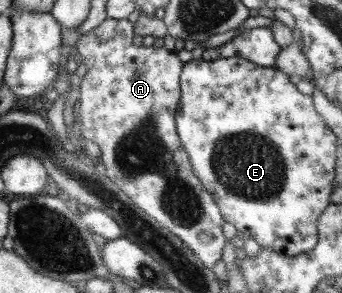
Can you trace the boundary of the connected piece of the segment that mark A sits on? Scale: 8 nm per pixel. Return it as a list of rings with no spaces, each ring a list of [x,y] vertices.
[[[105,18],[95,29],[90,33],[85,33],[85,36],[79,37],[77,42],[72,47],[72,52],[77,55],[77,58],[81,59],[81,63],[87,68],[83,75],[83,79],[79,86],[79,101],[75,105],[73,117],[77,119],[80,125],[81,137],[84,140],[89,140],[95,143],[99,148],[99,155],[101,155],[101,171],[107,176],[116,186],[121,190],[131,203],[136,208],[144,211],[149,217],[157,221],[159,225],[162,225],[164,229],[167,229],[172,235],[175,235],[199,261],[204,267],[209,270],[215,265],[217,260],[221,259],[222,248],[224,247],[226,240],[222,235],[221,225],[223,218],[215,201],[211,197],[211,194],[203,187],[202,183],[195,177],[192,172],[191,164],[189,163],[187,152],[181,147],[176,129],[175,129],[175,112],[180,98],[180,87],[178,85],[178,79],[182,68],[182,62],[177,58],[174,52],[166,50],[163,46],[158,49],[153,47],[135,47],[132,43],[134,32],[132,31],[132,23],[125,19],[111,19]]]

